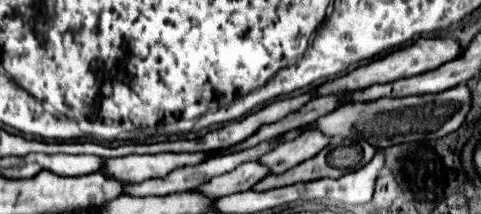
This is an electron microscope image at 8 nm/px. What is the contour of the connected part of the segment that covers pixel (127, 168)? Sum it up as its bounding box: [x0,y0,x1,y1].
[105,152,217,182]

